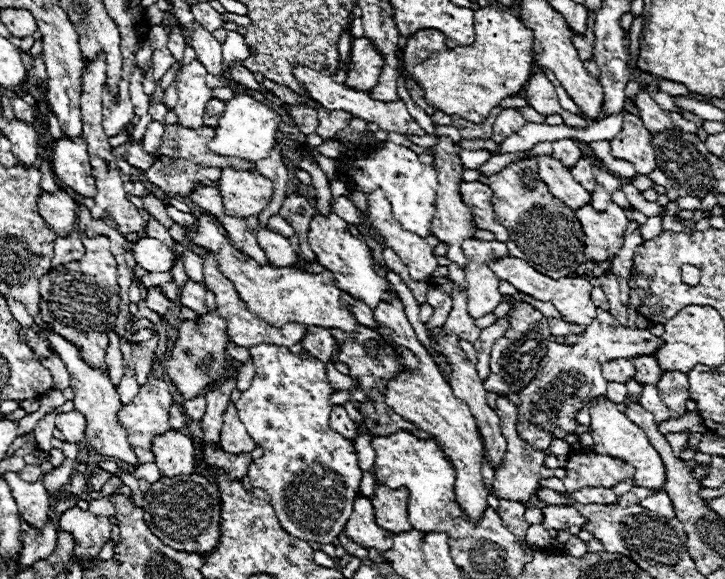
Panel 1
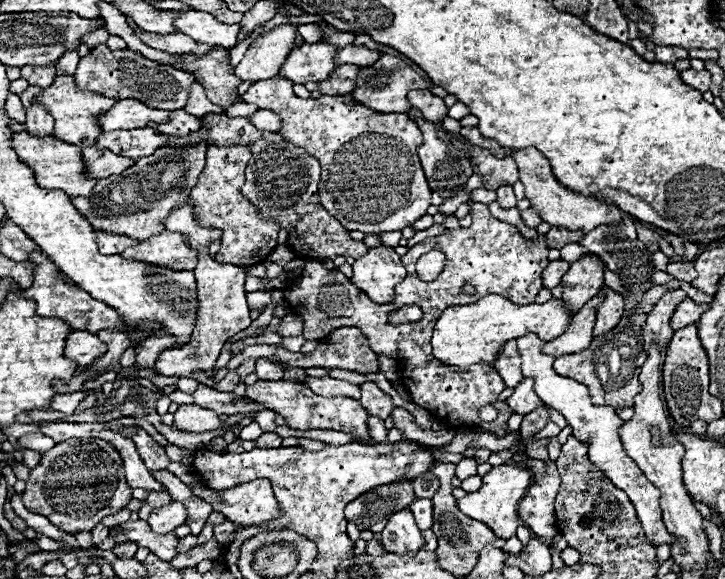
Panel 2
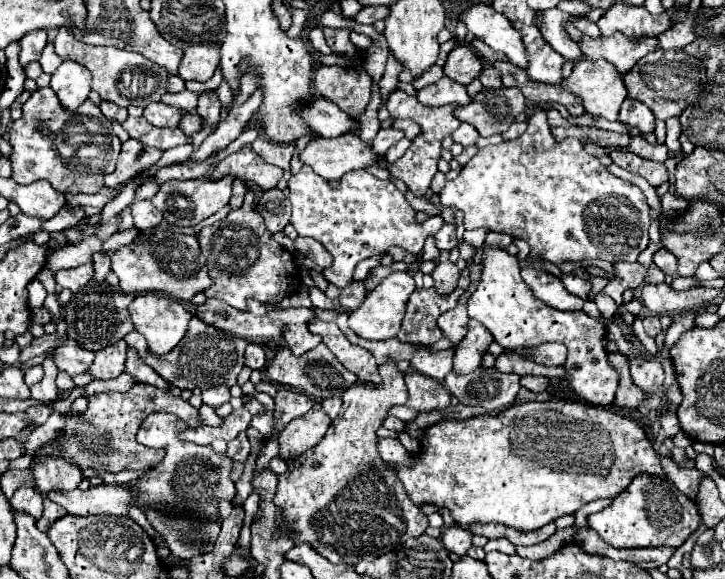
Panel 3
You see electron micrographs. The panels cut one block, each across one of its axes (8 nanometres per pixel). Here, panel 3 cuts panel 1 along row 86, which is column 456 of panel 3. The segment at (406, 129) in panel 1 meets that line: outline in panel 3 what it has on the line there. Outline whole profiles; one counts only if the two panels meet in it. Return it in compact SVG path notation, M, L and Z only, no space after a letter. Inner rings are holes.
M464 294L458 300L458 306L454 310L448 310L436 322L438 328L442 330L442 336L452 342L452 348L458 346L458 342L466 336L466 330L468 330L468 320L470 318L466 314L466 298L468 298L468 294Z

